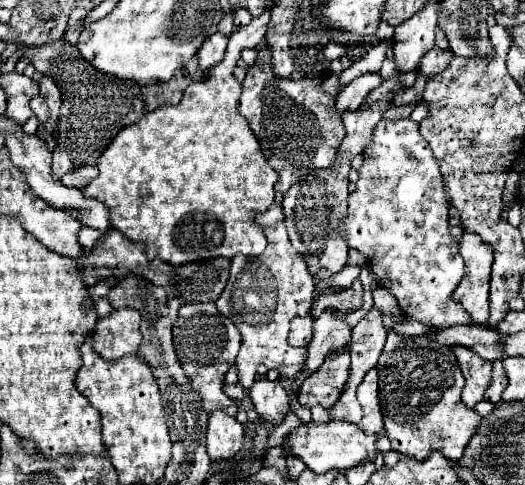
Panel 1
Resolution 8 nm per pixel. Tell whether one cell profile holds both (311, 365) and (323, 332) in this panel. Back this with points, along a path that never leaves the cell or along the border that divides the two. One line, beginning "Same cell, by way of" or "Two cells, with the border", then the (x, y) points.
Same cell, by way of (316, 351)

